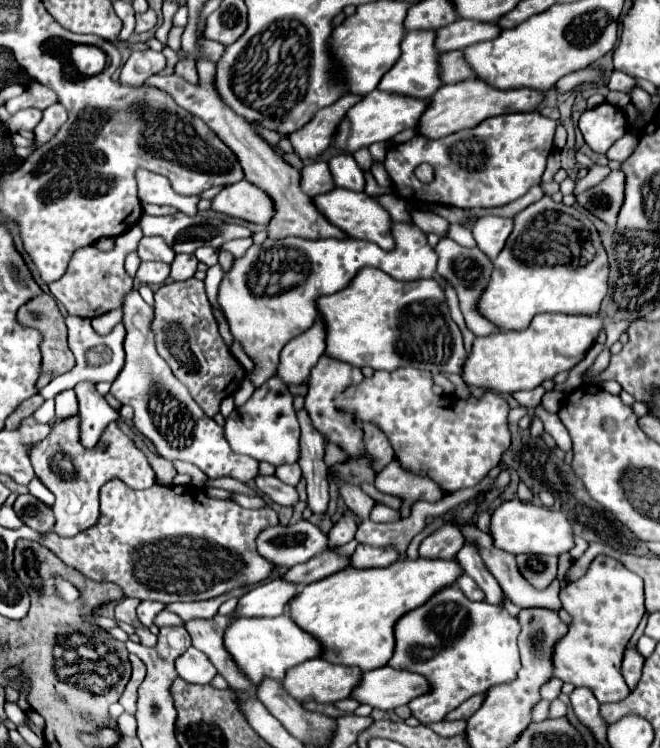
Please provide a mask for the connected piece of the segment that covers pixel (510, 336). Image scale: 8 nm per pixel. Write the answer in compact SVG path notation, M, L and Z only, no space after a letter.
M537 314L527 330L519 332L493 332L479 336L473 342L467 360L463 362L461 378L469 386L513 394L517 390L531 390L543 380L551 380L563 370L579 364L585 352L595 344L603 316L571 316L571 314Z

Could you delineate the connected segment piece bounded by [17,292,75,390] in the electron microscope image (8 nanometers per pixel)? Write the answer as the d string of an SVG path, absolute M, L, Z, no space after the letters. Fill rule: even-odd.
M43 292L39 296L35 296L33 300L29 300L27 304L23 304L21 308L17 310L17 320L23 320L23 324L35 328L41 332L43 336L43 342L41 342L41 354L43 354L43 364L41 364L41 376L37 380L37 390L41 390L43 386L47 386L55 376L59 374L65 374L69 372L73 366L75 366L75 356L73 352L69 350L67 346L67 326L65 326L65 318L61 316L59 308L57 308L57 302L51 294ZM37 310L41 314L41 318L31 318L31 312Z

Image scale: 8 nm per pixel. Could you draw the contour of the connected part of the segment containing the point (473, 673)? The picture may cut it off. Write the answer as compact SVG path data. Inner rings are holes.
M447 586L447 588L439 590L425 604L403 614L395 624L395 652L387 664L397 670L421 674L431 686L429 692L413 698L407 704L411 708L411 714L421 724L439 722L451 710L455 710L459 704L469 700L473 694L485 692L495 684L513 680L513 676L517 676L517 672L521 668L519 650L517 650L519 630L521 628L519 628L517 618L509 616L509 612L505 608L497 608L487 602L471 602L457 586Z

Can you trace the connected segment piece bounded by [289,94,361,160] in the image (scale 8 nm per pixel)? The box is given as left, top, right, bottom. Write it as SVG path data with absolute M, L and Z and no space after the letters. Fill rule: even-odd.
M341 96L327 108L321 108L303 128L289 134L289 142L301 160L313 160L329 148L329 136L337 128L337 120L345 116L345 108L351 108L359 96Z

